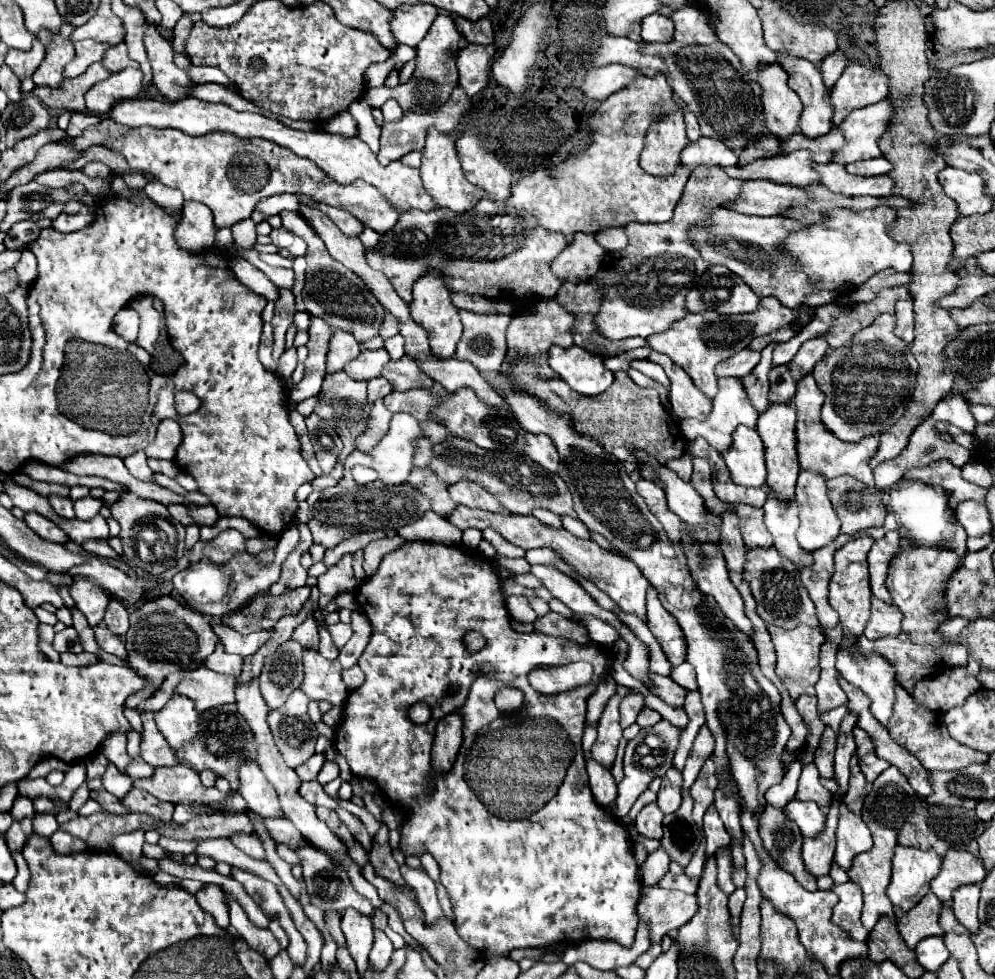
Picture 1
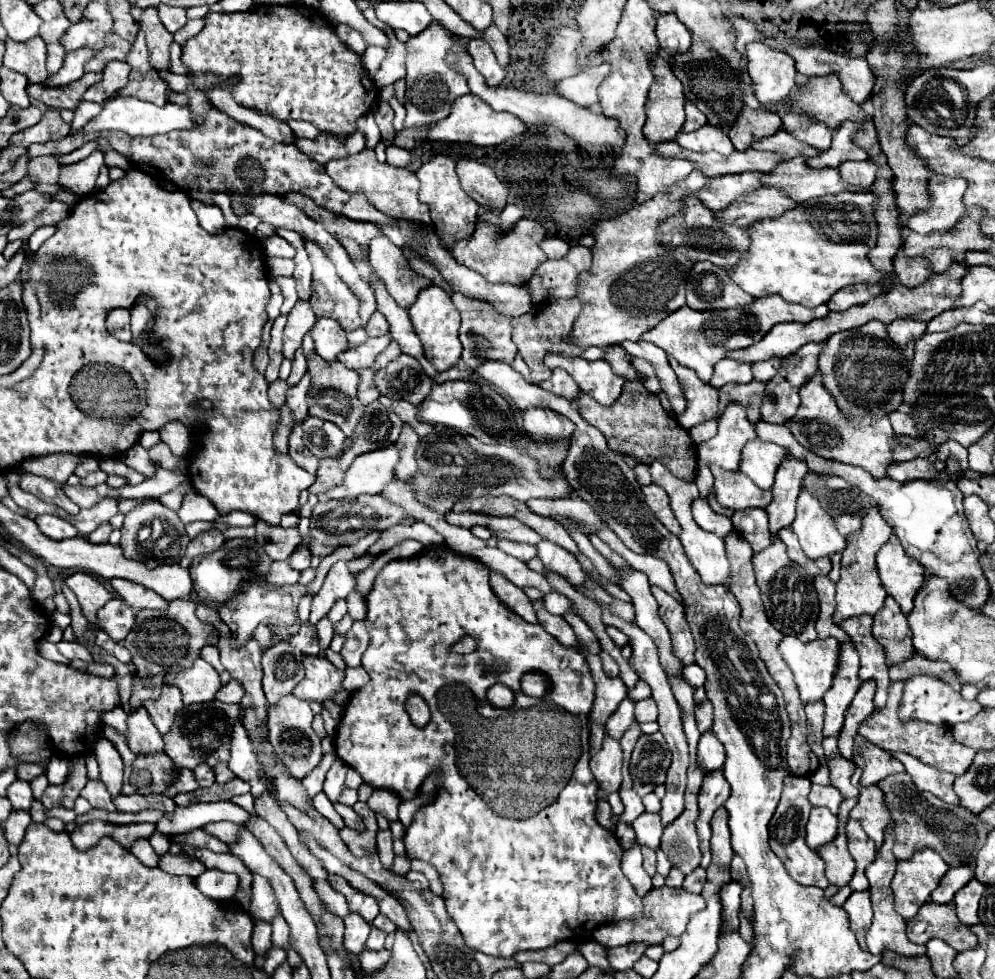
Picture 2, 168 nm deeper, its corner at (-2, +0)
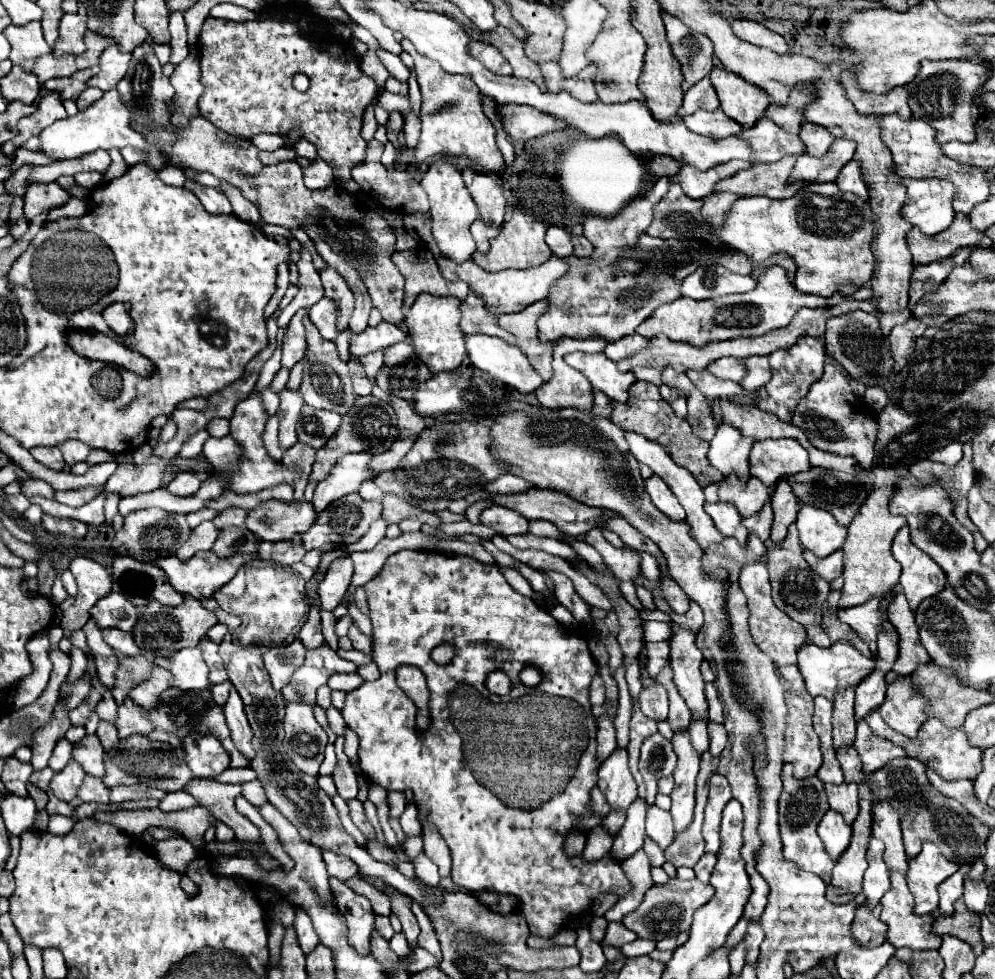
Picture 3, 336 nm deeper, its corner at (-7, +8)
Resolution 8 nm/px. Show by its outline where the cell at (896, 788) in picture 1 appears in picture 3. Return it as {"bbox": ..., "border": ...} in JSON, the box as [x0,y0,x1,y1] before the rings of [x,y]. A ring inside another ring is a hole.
{"bbox":[880,872,942,950],"border":[[[890,872],[890,880],[892,880],[892,888],[882,896],[880,904],[882,904],[882,914],[880,920],[888,924],[888,942],[894,944],[896,948],[912,948],[912,950],[938,950],[942,944],[942,936],[936,936],[932,932],[932,924],[934,924],[934,916],[918,916],[912,912],[912,894],[908,892],[906,886],[906,878],[898,872]]]}

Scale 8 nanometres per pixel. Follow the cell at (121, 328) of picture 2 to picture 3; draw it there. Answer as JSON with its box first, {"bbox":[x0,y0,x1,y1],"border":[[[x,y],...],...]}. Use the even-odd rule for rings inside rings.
{"bbox":[102,302,132,336],"border":[[[116,302],[116,304],[108,306],[108,308],[104,308],[102,316],[104,316],[104,320],[106,320],[108,328],[110,328],[110,330],[114,330],[118,336],[128,334],[128,332],[130,332],[130,328],[132,328],[132,318],[128,316],[126,306],[124,306],[124,304],[120,304],[120,302]]]}

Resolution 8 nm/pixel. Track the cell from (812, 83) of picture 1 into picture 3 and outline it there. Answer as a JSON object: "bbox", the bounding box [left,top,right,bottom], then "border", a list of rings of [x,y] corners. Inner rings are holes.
{"bbox":[800,124,834,156],"border":[[[802,124],[800,130],[800,140],[804,142],[804,154],[808,156],[822,156],[824,152],[828,152],[830,144],[834,142],[834,136],[818,124]]]}

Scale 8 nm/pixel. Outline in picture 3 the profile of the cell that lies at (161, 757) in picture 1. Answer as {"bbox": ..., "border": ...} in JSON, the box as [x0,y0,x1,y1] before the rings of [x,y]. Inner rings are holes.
{"bbox":[116,698,152,738],"border":[[[130,698],[118,706],[116,728],[120,738],[128,738],[130,734],[148,734],[152,730],[152,722],[146,716],[146,710],[136,706]]]}

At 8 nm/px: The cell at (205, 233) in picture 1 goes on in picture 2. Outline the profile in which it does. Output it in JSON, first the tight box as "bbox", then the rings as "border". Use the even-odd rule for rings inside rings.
{"bbox":[191,200,225,234],"border":[[[191,200],[191,208],[199,218],[199,224],[205,232],[211,234],[219,234],[221,230],[225,230],[225,220],[223,220],[223,212],[213,206],[213,204],[203,204],[199,200]]]}

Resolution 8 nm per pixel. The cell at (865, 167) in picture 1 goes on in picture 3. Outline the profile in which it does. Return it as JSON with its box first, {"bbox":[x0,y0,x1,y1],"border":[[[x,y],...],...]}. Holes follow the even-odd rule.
{"bbox":[834,160,868,200],"border":[[[850,160],[840,170],[834,184],[840,188],[840,192],[854,192],[862,200],[868,200],[868,188],[866,188],[866,184],[862,180],[862,170],[860,170],[860,164],[856,160]]]}

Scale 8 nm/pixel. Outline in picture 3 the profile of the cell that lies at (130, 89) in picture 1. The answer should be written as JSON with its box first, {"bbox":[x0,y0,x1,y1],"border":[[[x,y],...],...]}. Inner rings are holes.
{"bbox":[88,44,132,90],"border":[[[114,44],[108,46],[100,54],[100,72],[92,80],[88,80],[88,86],[96,86],[100,90],[116,88],[116,84],[124,78],[126,70],[128,70],[130,58],[132,58],[130,54],[120,52]]]}

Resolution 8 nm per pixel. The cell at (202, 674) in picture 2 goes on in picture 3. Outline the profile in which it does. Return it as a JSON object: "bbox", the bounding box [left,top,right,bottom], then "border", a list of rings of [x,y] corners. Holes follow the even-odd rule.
{"bbox":[154,648,208,690],"border":[[[184,648],[172,656],[154,656],[154,664],[166,668],[172,674],[172,686],[182,690],[208,688],[208,666],[202,660],[200,648]]]}

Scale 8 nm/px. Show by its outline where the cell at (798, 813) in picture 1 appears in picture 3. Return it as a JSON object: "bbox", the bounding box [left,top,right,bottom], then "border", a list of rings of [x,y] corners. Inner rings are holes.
{"bbox":[818,810,852,862],"border":[[[830,810],[824,814],[822,822],[818,824],[818,836],[824,842],[828,856],[836,862],[844,854],[844,850],[848,848],[852,828],[844,822],[844,818],[838,812]]]}

